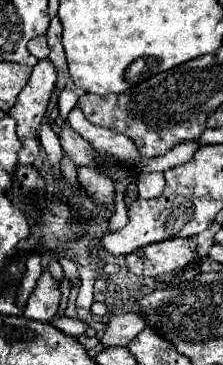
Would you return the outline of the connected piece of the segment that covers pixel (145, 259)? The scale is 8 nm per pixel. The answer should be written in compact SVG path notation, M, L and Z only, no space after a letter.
M170 239L160 241L126 255L126 265L130 273L142 277L156 277L162 273L170 273L174 269L186 267L192 259L196 259L196 241L188 239Z

